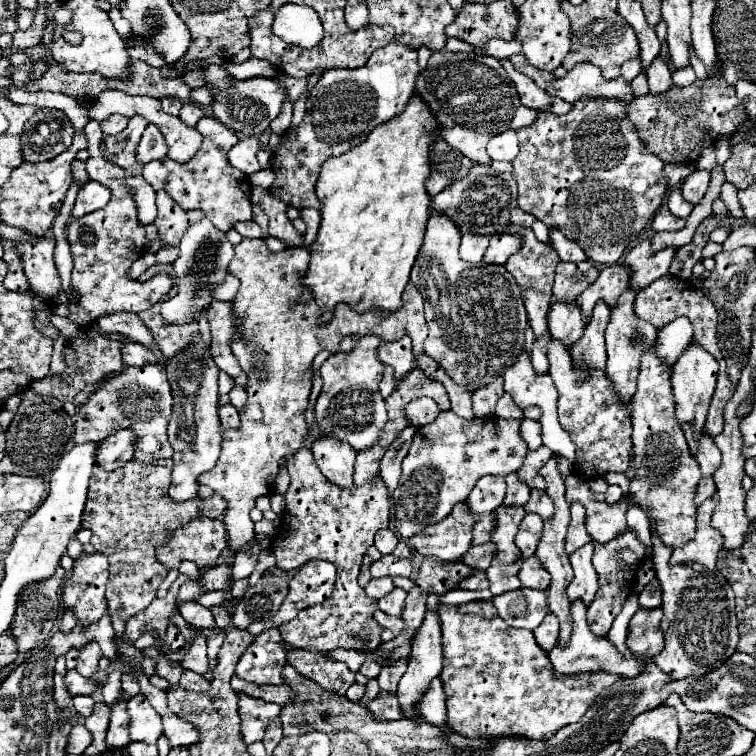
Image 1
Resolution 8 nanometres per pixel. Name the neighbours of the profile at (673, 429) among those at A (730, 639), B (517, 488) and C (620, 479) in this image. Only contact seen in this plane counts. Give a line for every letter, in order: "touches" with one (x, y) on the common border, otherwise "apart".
A: touches (663, 541)
B: apart
C: touches (629, 487)

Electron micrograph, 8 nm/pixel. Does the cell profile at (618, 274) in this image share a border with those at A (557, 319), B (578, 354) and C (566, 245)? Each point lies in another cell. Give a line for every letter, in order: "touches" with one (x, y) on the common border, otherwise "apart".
A: touches (582, 313)
B: touches (595, 305)
C: apart

